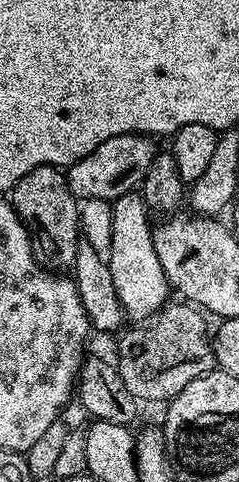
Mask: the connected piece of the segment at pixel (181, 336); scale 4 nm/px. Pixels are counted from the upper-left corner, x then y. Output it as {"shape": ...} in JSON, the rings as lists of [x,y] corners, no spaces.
{"shape":[[[187,301],[176,302],[180,303],[165,303],[149,319],[133,326],[136,327],[133,331],[125,330],[119,336],[120,356],[115,357],[114,364],[126,389],[136,400],[149,399],[163,404],[182,393],[190,381],[198,381],[198,377],[217,370],[205,316]]]}

